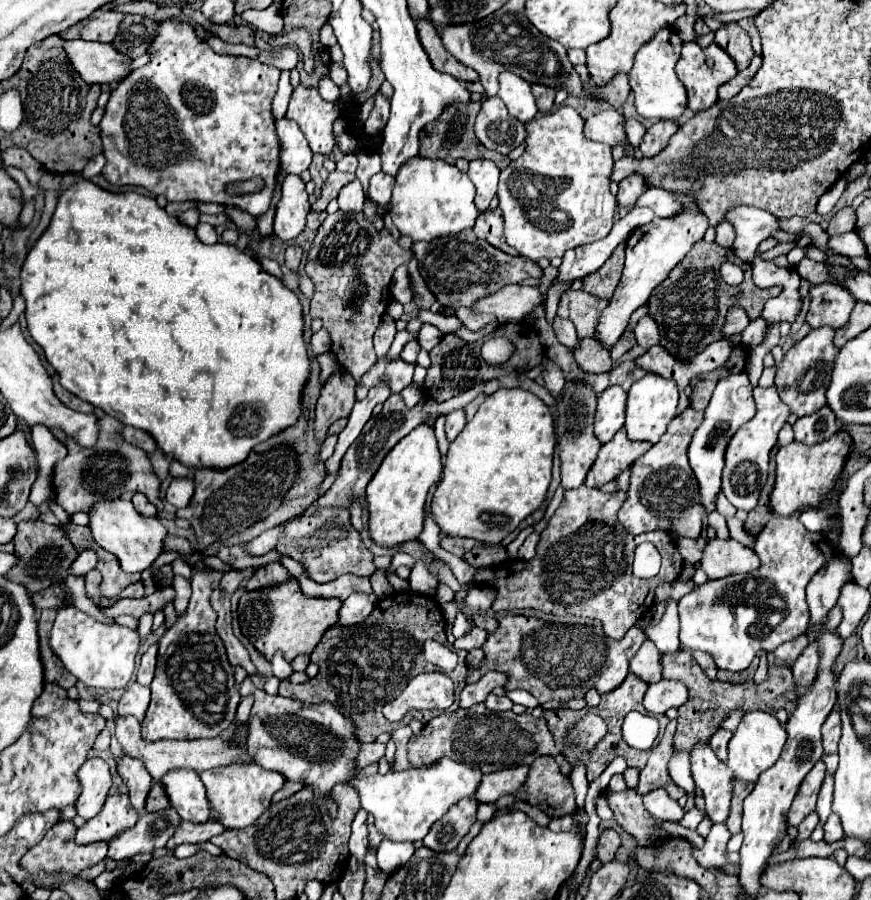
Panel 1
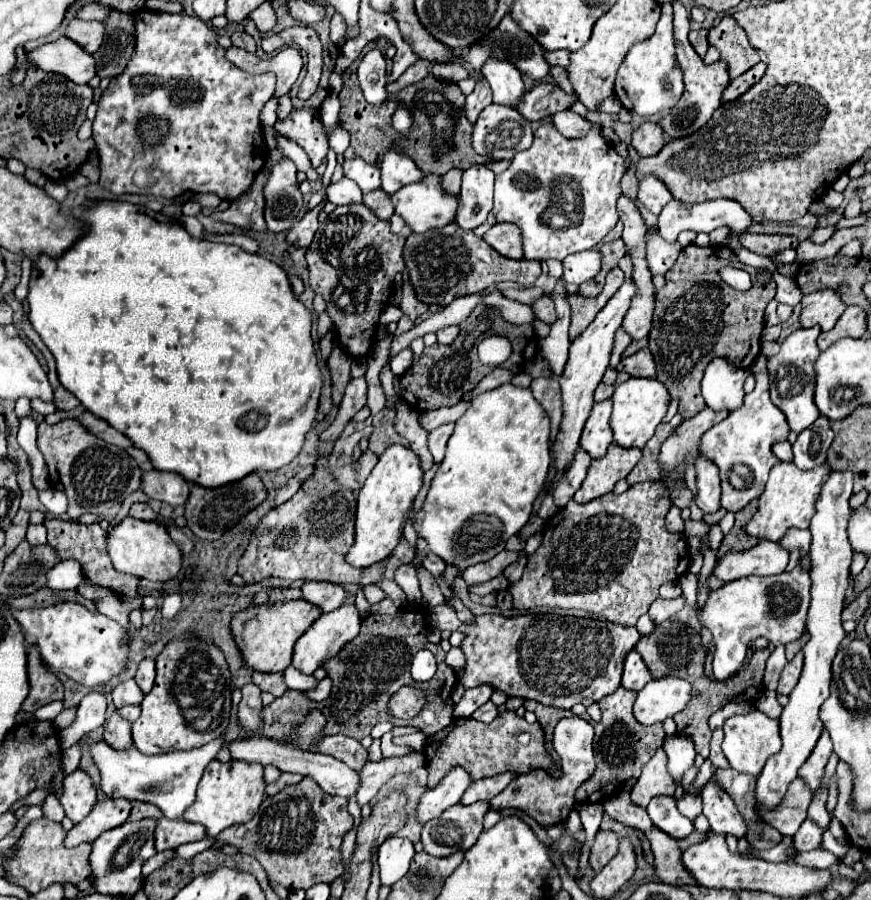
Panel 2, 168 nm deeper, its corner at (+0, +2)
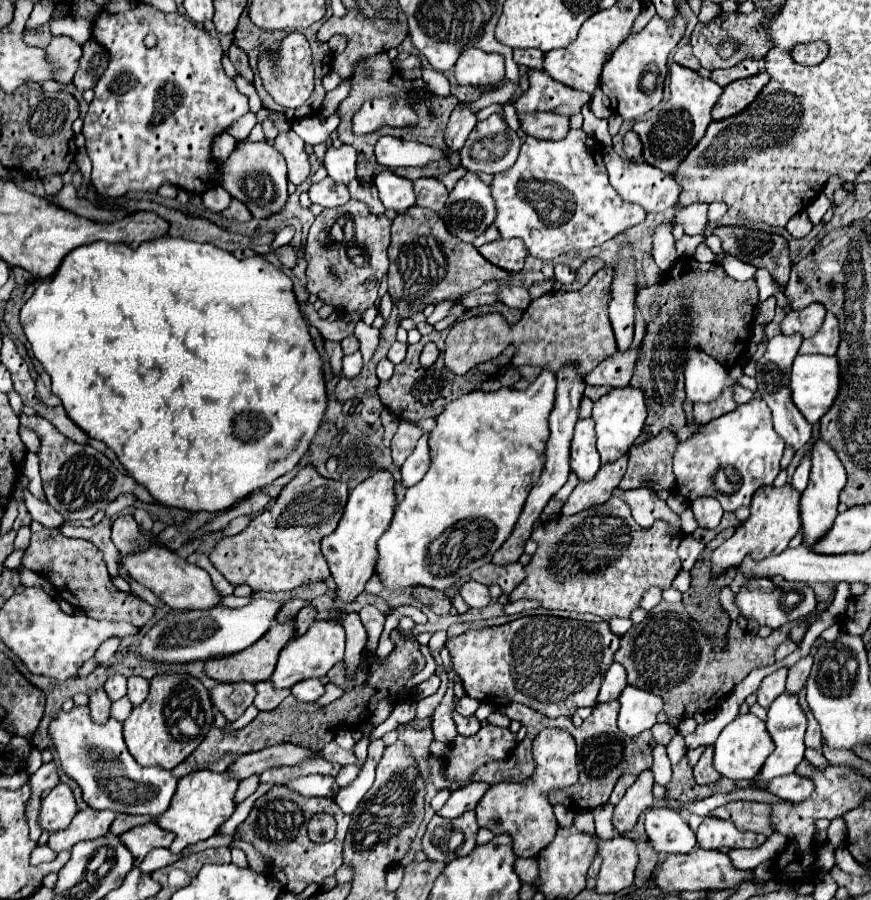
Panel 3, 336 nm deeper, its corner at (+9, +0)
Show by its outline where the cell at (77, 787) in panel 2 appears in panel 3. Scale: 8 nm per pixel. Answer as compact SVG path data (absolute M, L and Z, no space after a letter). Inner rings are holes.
M57 784L43 800L39 808L39 826L47 832L63 830L77 814L73 792L67 784Z

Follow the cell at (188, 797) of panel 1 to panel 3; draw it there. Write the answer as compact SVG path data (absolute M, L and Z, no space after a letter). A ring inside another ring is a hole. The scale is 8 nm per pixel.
M73 706L71 712L57 712L49 722L51 748L59 768L81 786L83 802L93 810L113 810L121 814L163 814L177 788L177 778L163 768L141 768L135 764L123 742L123 726L113 720L95 724L89 716L89 706Z

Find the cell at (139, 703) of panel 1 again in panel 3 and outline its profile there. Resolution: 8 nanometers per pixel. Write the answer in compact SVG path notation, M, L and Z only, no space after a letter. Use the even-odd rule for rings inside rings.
M113 674L113 676L107 678L103 688L105 688L105 692L111 700L119 700L127 694L127 678L121 676L121 674Z

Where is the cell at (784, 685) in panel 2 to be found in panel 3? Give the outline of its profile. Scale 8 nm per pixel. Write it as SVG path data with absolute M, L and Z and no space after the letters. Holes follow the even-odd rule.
M781 668L777 672L773 672L771 676L767 676L761 686L757 688L757 704L763 708L769 708L769 704L783 694L785 690L785 678L787 678L787 668Z

